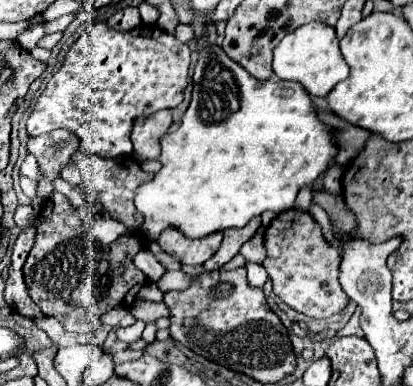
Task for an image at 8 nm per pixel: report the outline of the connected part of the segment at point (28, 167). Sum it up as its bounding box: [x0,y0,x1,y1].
[21,154,43,182]

